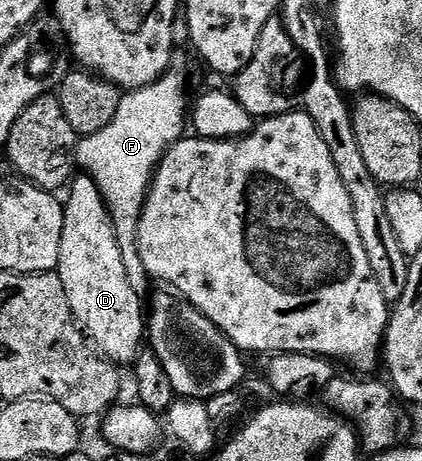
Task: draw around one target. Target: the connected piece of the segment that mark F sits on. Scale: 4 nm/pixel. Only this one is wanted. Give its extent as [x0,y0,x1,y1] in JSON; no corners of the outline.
[77,64,189,296]

